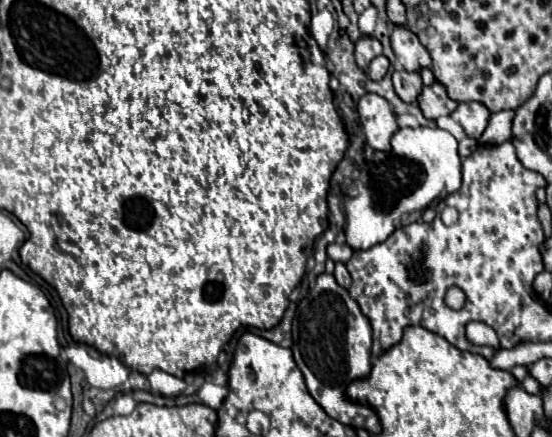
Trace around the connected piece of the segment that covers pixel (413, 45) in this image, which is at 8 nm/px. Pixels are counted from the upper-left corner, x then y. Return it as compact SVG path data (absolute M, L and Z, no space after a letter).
M393 25L391 47L393 47L393 53L397 55L399 63L407 71L419 71L421 67L431 67L429 53L425 51L425 47L421 45L421 41L417 39L417 35L411 29L407 29L403 25Z

